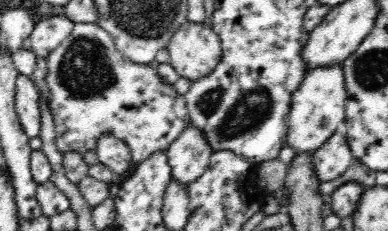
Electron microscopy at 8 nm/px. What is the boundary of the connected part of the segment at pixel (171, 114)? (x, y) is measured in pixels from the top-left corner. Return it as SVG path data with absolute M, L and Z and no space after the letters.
M95 23L75 24L71 34L47 55L46 67L43 79L48 91L47 105L55 125L56 149L61 154L75 151L84 155L95 151L102 137L112 135L131 149L136 167L154 153L165 152L189 125L185 96L162 82L150 64L137 64L120 53L113 37Z

